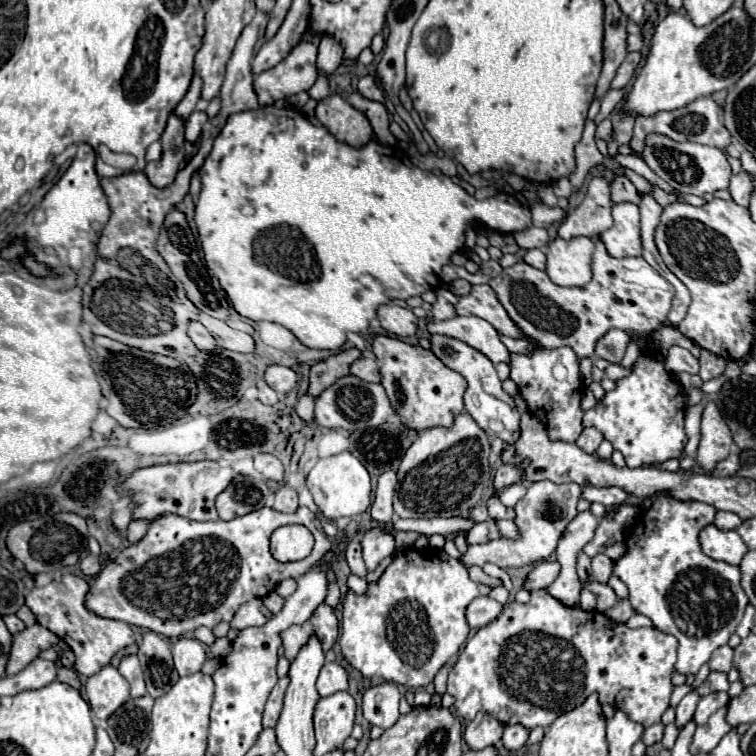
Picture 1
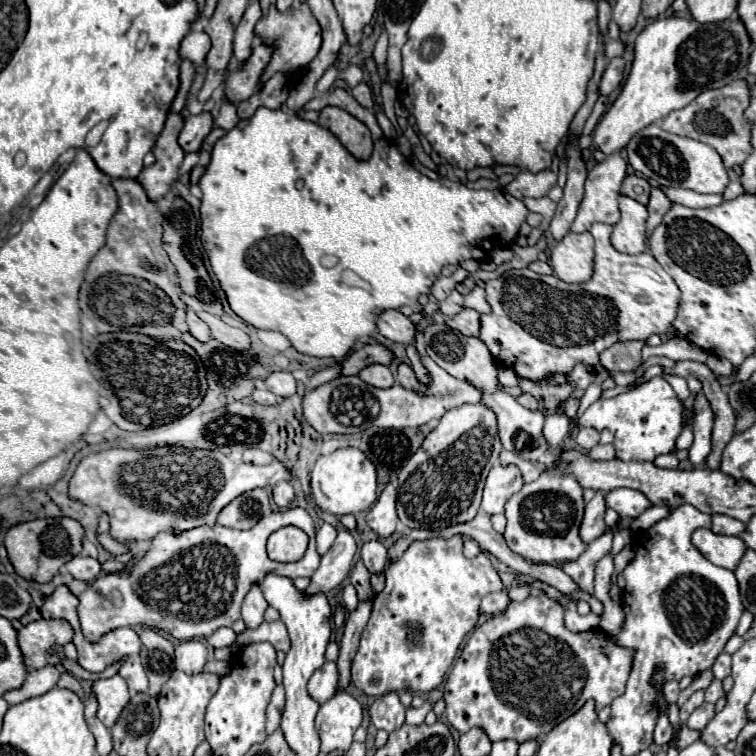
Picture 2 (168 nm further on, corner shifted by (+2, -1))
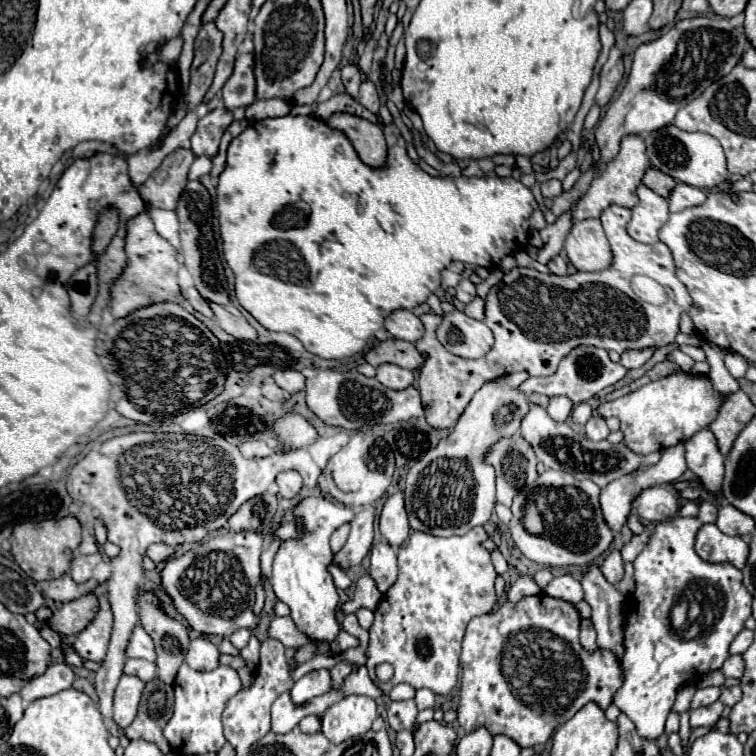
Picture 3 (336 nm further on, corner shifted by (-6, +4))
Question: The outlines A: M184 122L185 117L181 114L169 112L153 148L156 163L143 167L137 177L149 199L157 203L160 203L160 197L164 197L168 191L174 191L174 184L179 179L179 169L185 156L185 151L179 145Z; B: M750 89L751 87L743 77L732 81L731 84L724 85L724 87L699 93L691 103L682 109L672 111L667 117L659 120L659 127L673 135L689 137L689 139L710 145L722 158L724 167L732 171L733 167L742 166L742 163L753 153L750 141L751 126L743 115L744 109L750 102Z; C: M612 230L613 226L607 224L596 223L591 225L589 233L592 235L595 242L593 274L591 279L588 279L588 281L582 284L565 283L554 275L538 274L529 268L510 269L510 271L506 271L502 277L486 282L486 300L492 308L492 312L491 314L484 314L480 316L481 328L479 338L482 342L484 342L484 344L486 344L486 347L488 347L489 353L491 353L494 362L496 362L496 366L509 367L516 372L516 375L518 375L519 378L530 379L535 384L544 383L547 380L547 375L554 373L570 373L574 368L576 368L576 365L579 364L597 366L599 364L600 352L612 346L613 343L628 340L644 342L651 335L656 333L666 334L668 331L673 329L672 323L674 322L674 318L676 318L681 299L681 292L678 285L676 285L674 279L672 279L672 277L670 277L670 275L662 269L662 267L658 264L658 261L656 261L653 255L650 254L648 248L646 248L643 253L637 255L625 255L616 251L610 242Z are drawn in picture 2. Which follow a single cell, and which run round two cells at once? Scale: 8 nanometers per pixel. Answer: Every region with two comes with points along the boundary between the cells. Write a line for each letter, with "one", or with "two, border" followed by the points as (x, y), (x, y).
A: one
B: one
C: one

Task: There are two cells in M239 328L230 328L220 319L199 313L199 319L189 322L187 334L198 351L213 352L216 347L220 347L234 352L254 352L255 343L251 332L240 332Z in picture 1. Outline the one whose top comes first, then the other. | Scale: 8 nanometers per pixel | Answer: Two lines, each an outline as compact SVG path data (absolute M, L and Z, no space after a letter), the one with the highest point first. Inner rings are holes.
M199 313L199 322L212 333L217 347L241 353L254 352L255 343L250 331L247 334L240 332L240 327L230 328L226 322L204 313Z
M199 319L189 322L187 334L198 348L198 351L213 352L217 347L217 342L214 340L212 333L199 322Z

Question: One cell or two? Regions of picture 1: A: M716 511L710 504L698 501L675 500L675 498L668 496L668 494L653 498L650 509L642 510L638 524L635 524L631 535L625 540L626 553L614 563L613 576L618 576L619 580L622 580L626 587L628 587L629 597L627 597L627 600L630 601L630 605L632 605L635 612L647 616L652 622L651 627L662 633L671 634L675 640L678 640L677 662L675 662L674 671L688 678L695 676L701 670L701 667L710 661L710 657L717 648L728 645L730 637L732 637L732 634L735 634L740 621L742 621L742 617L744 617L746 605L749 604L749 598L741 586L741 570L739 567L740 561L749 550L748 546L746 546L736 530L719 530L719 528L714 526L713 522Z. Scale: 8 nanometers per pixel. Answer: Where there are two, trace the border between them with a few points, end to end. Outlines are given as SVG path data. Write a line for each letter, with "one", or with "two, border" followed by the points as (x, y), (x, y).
A: two, border (712, 523), (706, 525), (697, 535), (701, 551), (713, 559), (738, 566)

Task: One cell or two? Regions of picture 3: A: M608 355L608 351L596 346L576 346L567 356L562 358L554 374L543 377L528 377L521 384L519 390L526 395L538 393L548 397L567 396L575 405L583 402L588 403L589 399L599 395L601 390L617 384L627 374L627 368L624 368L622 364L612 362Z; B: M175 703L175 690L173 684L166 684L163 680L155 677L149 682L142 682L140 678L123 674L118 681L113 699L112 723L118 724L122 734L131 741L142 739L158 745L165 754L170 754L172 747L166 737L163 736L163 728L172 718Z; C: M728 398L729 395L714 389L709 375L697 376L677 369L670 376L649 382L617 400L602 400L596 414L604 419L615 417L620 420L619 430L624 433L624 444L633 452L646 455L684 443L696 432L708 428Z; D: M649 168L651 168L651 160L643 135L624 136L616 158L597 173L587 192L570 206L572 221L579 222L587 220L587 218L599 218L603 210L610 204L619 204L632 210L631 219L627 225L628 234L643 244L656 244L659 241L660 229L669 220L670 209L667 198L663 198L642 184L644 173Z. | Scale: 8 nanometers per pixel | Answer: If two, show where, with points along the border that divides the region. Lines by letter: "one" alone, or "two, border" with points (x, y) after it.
A: one
B: two, border (145, 683), (138, 702), (135, 718), (120, 730)
C: one
D: two, border (641, 183), (636, 189), (637, 204), (631, 209)

